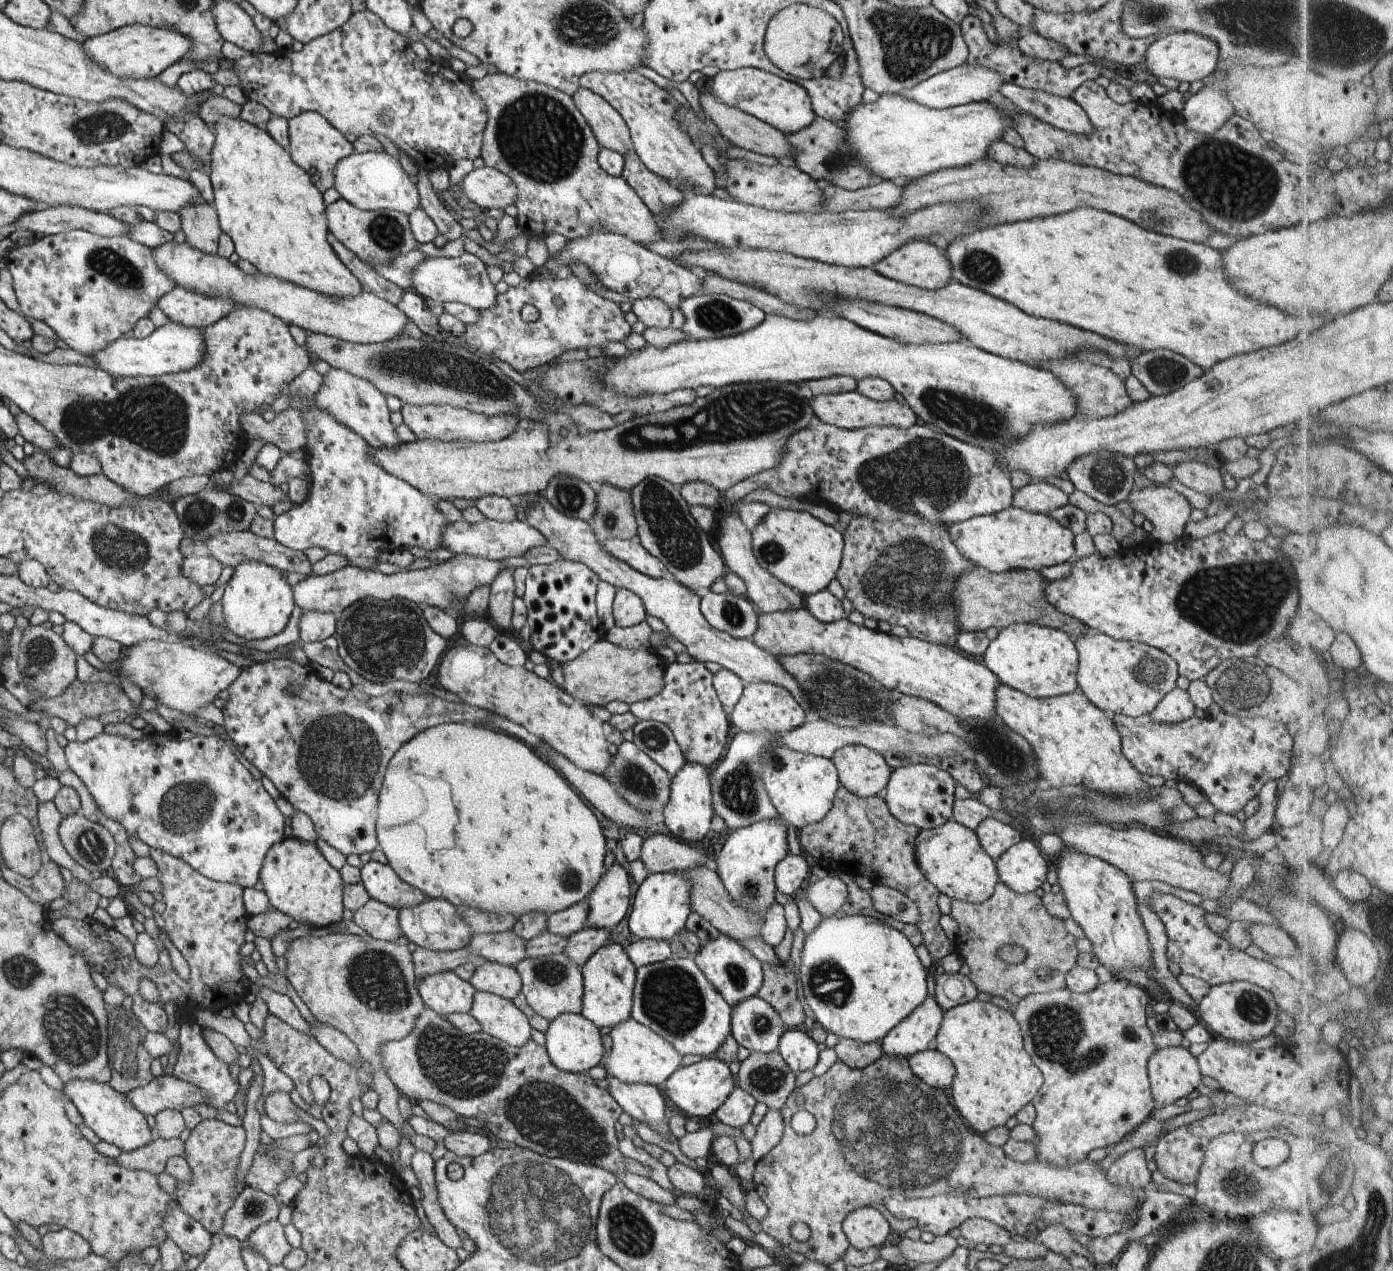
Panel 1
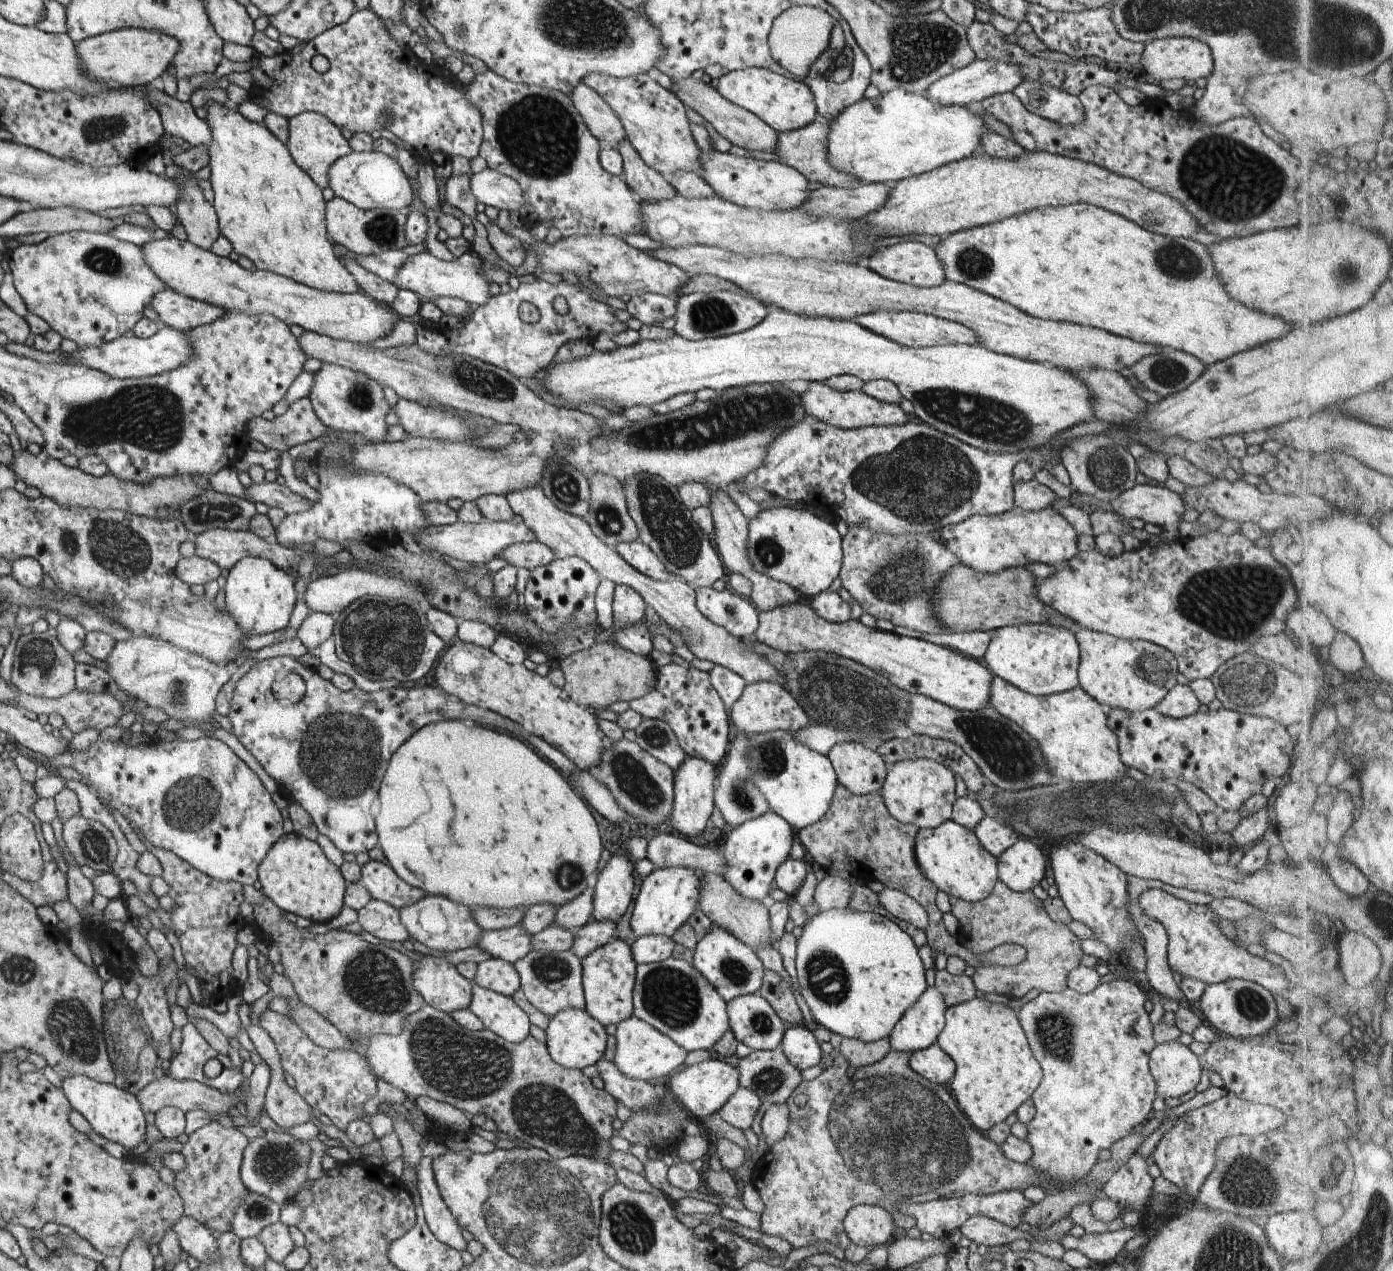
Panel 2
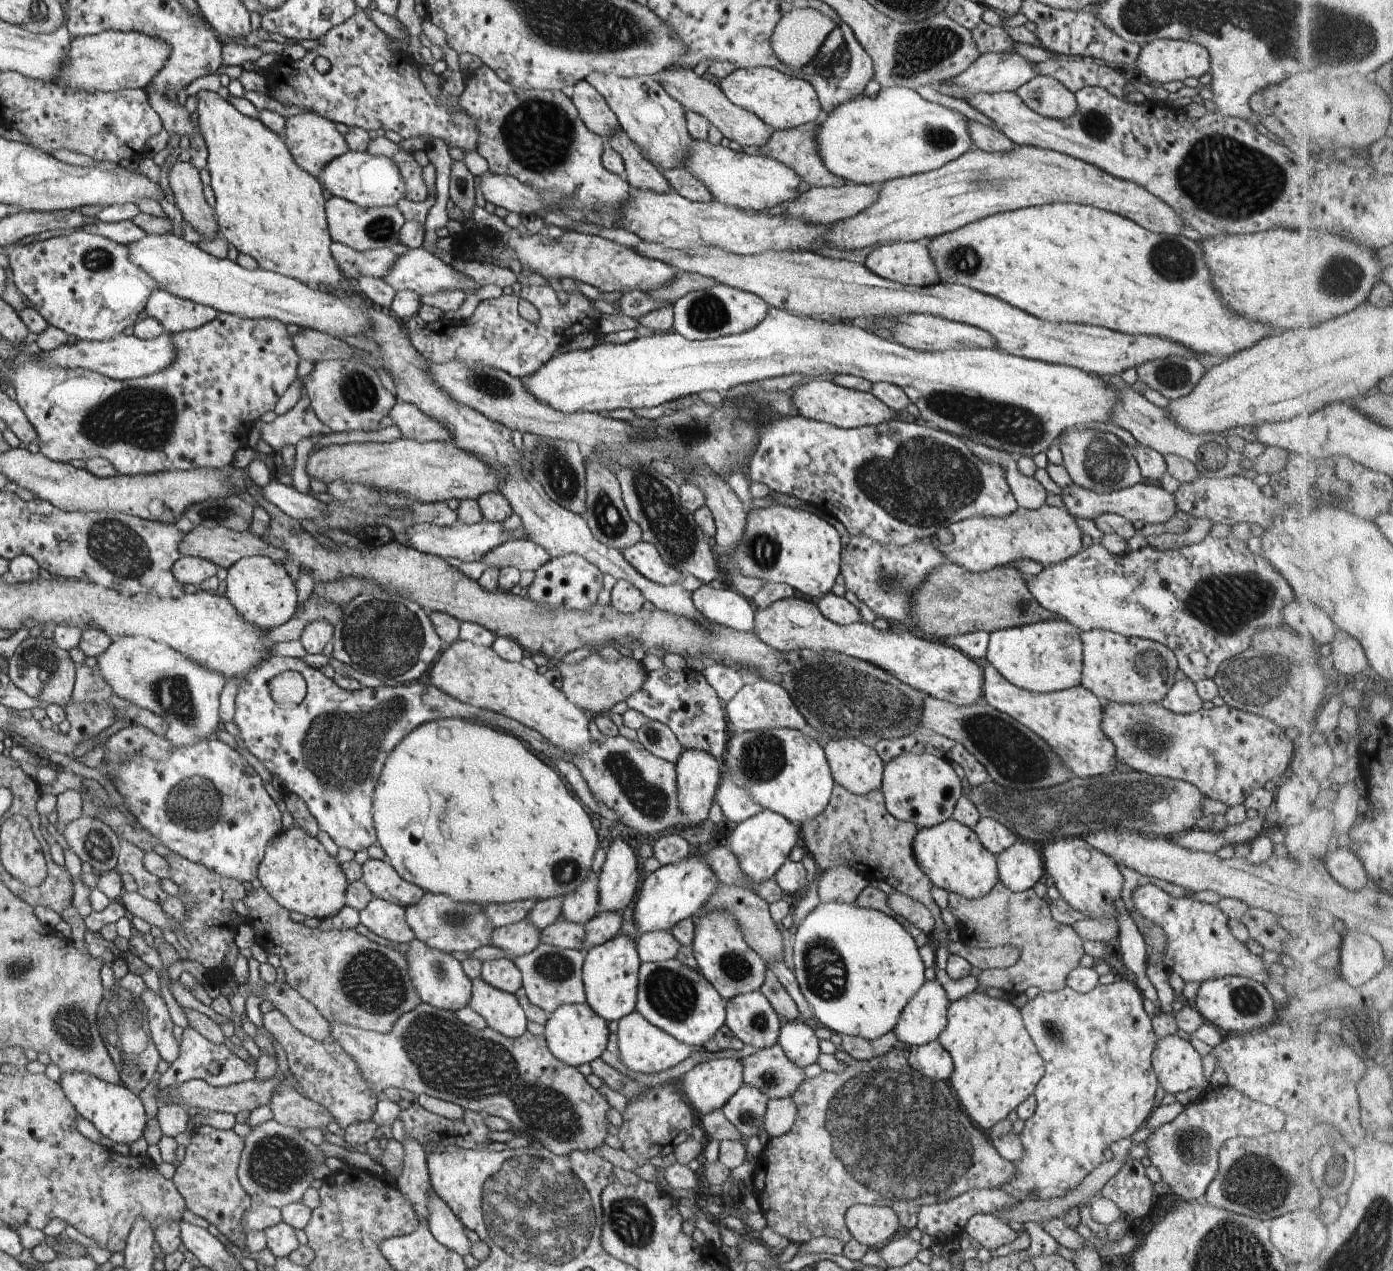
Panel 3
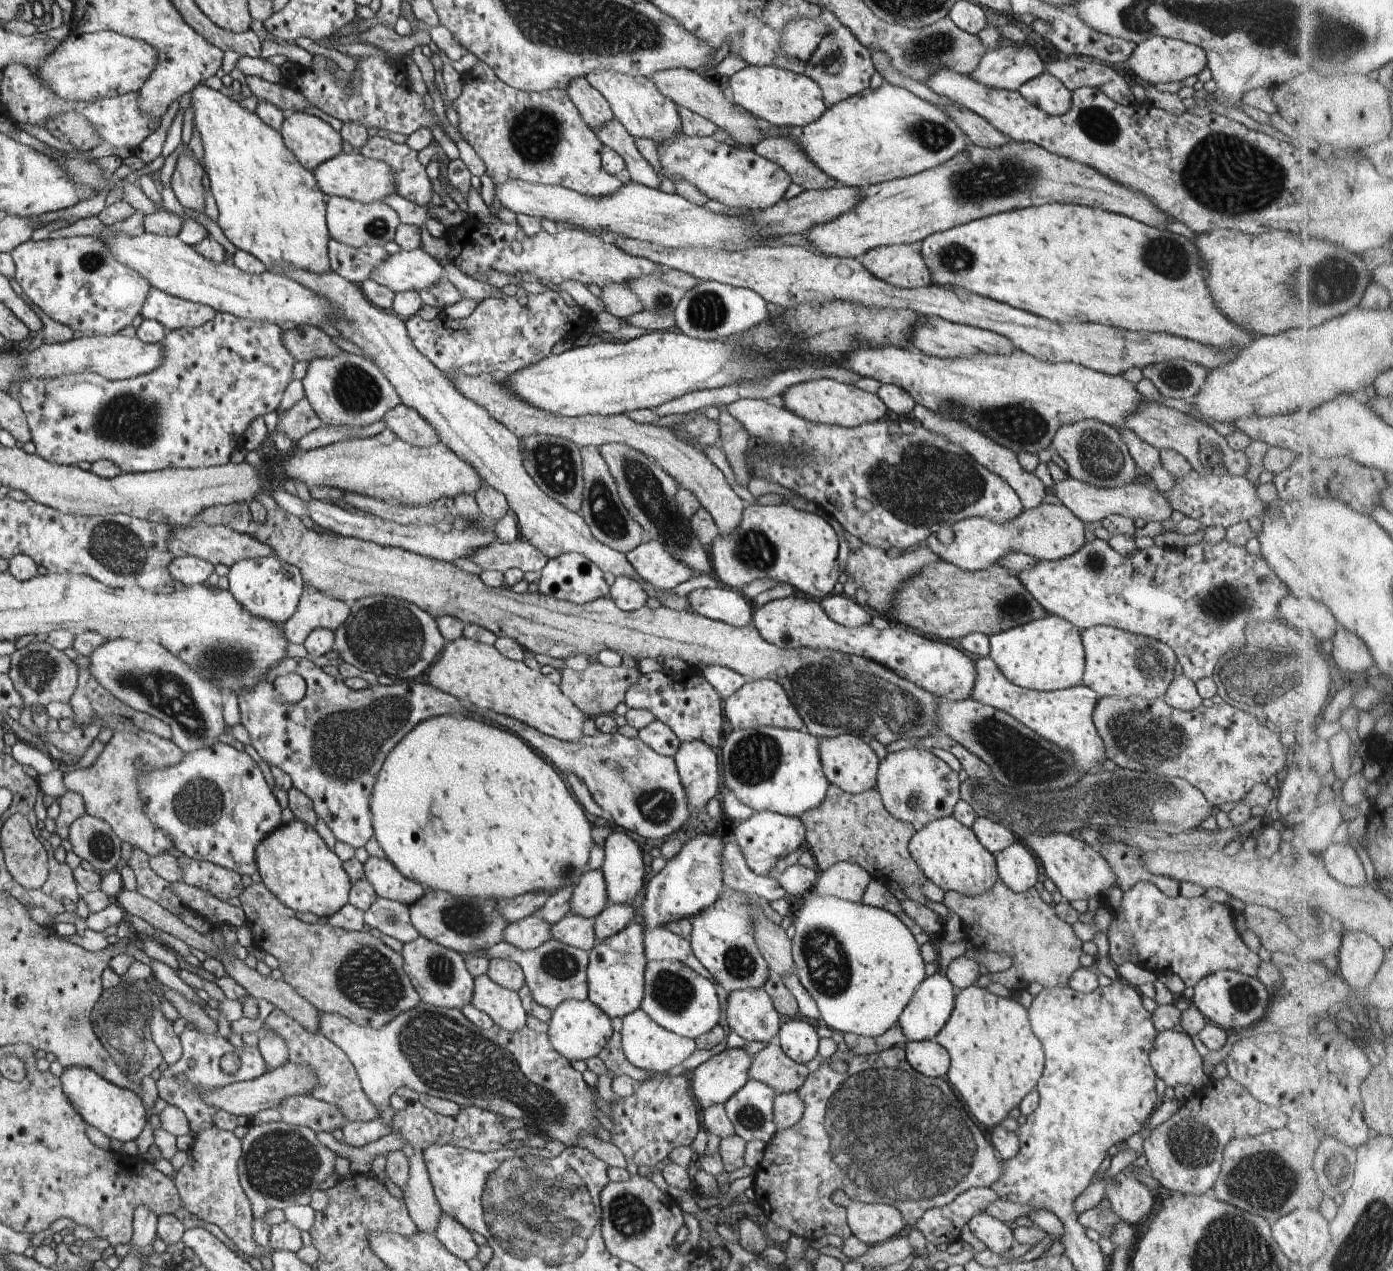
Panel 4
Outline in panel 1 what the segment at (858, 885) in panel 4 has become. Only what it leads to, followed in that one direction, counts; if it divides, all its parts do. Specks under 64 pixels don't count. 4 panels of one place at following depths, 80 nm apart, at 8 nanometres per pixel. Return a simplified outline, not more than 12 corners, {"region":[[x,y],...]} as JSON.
{"region":[[828,875],[803,889],[823,916],[839,914],[847,884]]}

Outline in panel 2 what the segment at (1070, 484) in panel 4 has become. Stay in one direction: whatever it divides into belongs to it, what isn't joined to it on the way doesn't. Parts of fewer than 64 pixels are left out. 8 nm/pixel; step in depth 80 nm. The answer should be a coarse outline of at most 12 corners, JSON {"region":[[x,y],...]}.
{"region":[[1136,484],[1102,502],[1073,489],[1071,505],[1089,516],[1119,513],[1162,527],[1163,542],[1179,536],[1186,506],[1165,485]]}

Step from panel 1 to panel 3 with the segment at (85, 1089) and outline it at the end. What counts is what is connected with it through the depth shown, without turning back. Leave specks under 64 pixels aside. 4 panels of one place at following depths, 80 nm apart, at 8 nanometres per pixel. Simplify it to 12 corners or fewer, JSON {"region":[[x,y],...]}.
{"region":[[89,1072],[60,1084],[77,1113],[114,1142],[146,1126],[134,1091]]}

